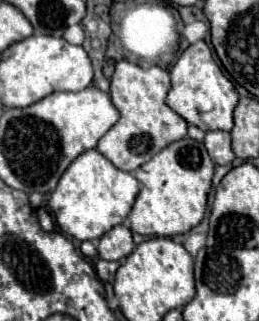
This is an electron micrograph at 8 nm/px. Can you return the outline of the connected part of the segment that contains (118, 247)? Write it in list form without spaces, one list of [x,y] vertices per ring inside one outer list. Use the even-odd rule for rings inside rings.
[[[125,225],[113,227],[109,233],[105,233],[99,239],[99,245],[97,245],[99,257],[107,261],[123,261],[133,249],[135,249],[135,243],[131,239],[131,231]]]

